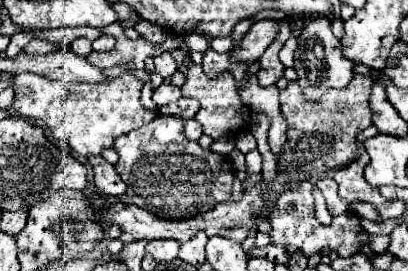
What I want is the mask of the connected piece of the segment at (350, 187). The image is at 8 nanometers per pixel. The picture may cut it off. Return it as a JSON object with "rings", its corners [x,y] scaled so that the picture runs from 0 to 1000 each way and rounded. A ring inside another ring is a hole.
{"rings":[[[880,583],[821,635],[821,672],[831,679],[831,723],[865,753],[865,745],[904,745],[919,768],[939,768],[944,738],[929,716],[929,701],[909,679],[900,679],[890,649],[890,620],[900,613],[900,583]]]}

